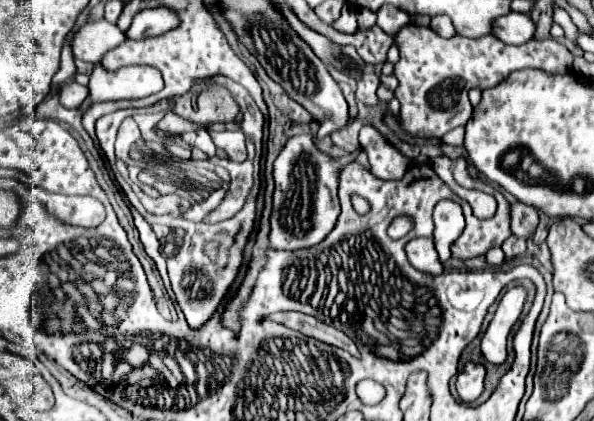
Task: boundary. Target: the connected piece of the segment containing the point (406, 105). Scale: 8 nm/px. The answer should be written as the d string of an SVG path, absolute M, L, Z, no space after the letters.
M408 23L394 35L394 43L400 51L400 61L394 65L394 75L398 79L398 89L394 95L402 105L398 119L408 133L420 137L442 137L450 129L466 125L466 121L472 117L468 91L474 87L494 87L518 69L540 69L548 75L570 73L574 63L574 55L568 51L568 47L553 38L533 38L524 45L511 46L504 45L494 35L478 39L454 35L444 39L430 27Z

